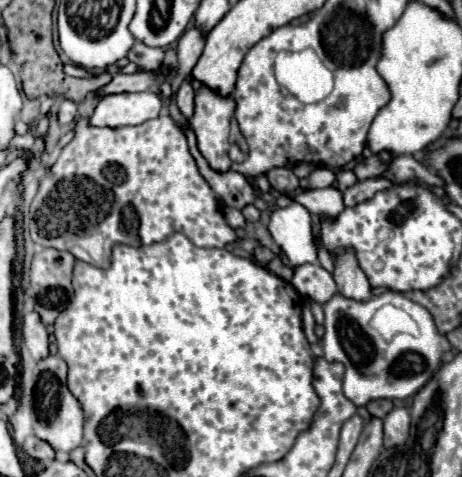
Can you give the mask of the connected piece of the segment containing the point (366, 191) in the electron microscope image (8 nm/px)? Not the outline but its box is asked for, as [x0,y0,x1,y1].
[344,178,392,208]

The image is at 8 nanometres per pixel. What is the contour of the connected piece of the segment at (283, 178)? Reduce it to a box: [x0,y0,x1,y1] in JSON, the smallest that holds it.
[266,168,298,194]

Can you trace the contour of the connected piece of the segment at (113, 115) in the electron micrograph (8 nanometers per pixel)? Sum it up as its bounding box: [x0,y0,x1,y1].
[90,92,162,126]

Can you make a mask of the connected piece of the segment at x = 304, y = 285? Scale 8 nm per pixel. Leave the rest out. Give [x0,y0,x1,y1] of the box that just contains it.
[292,264,336,304]

